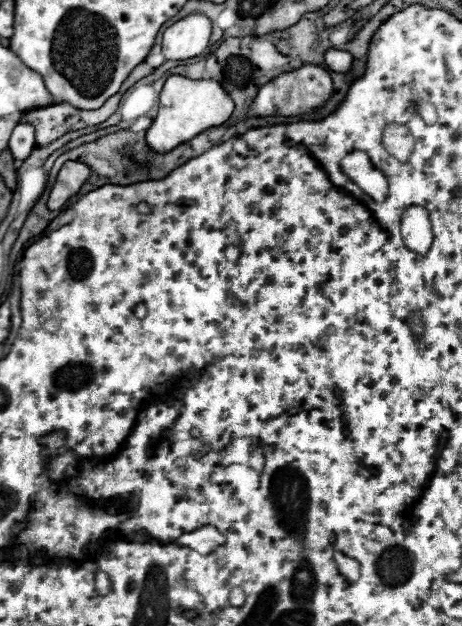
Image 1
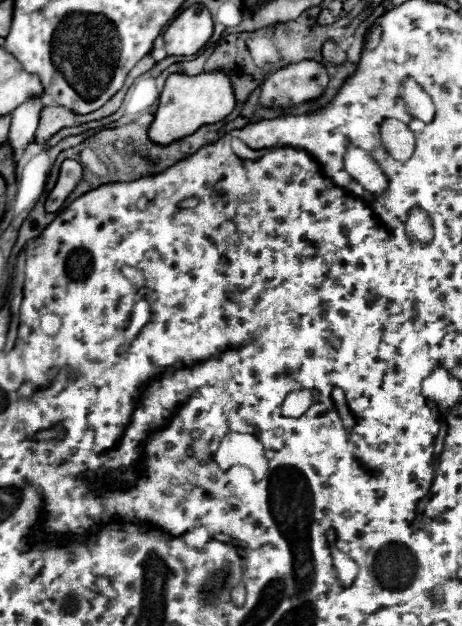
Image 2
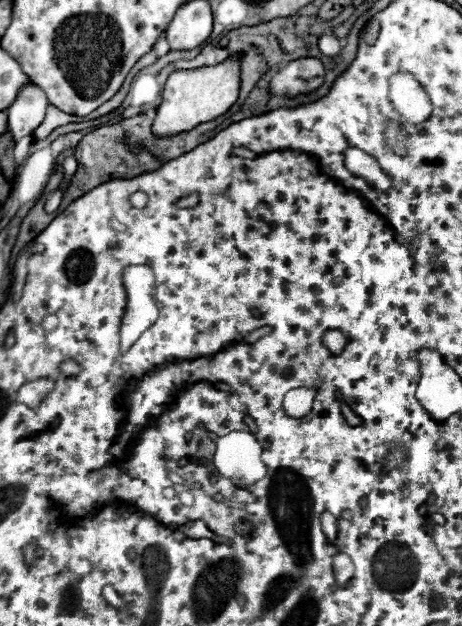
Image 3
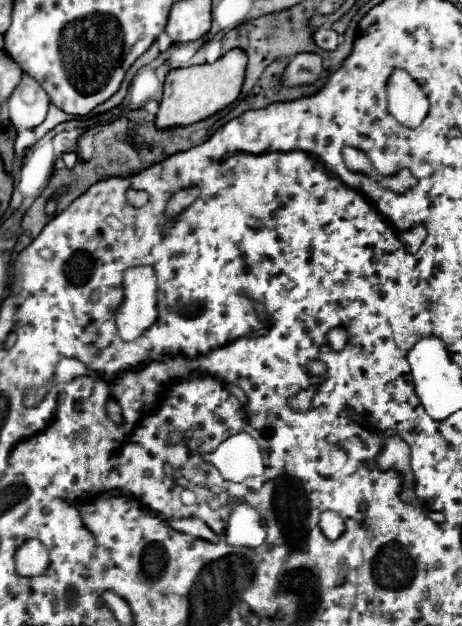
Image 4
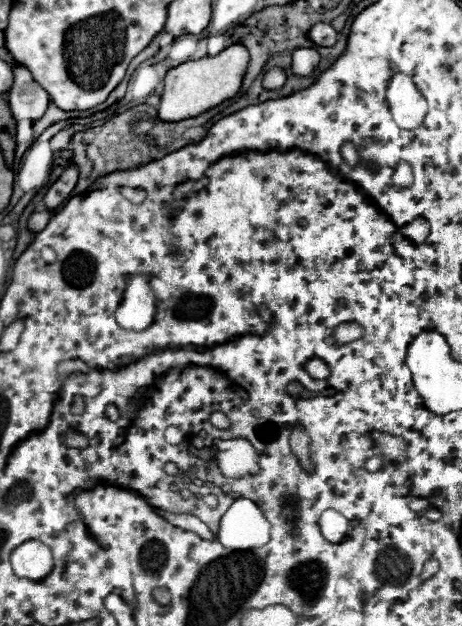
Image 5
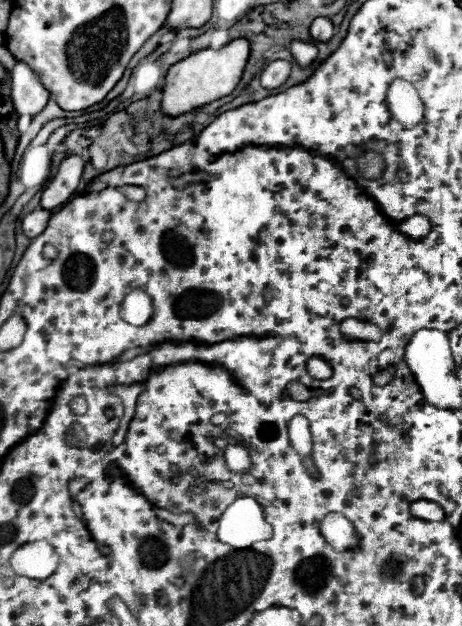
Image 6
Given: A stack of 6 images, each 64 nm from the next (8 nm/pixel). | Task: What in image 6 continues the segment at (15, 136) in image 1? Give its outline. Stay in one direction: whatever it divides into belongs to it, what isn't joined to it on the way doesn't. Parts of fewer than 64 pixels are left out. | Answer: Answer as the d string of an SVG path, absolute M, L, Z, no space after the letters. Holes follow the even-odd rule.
M16 62L12 74L12 100L18 114L38 114L50 100L50 92L40 82L38 74L24 62Z

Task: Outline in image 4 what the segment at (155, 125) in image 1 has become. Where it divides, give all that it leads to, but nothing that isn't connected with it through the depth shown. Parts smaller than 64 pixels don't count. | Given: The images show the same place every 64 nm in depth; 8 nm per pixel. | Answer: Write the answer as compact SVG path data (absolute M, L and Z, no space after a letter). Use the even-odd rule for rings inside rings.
M232 48L230 52L226 52L212 64L206 62L198 66L170 70L164 80L164 94L160 100L160 110L156 114L156 126L170 128L170 126L192 124L232 104L238 98L240 88L242 88L246 62L248 62L246 52L240 48Z

